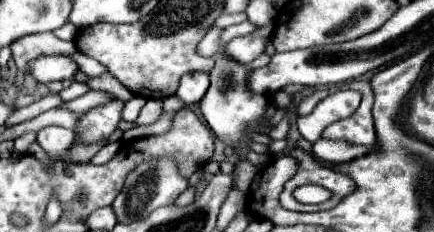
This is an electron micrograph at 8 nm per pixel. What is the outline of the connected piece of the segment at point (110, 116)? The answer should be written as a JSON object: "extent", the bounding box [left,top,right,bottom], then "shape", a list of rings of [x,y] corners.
{"extent":[76,99,124,143],"shape":[[[114,99],[102,107],[86,111],[86,115],[82,117],[76,129],[76,141],[96,143],[100,139],[110,137],[116,131],[118,123],[122,121],[122,109],[124,109],[124,101]]]}

